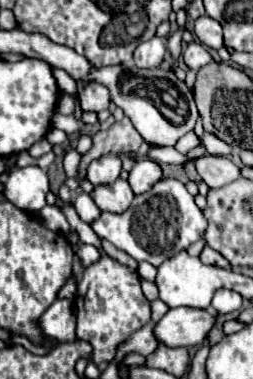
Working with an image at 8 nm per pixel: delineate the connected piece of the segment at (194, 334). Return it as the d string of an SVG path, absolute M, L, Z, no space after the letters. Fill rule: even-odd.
M173 308L155 324L153 334L159 344L165 344L169 348L189 348L201 344L207 338L207 332L213 324L215 316L207 310Z

